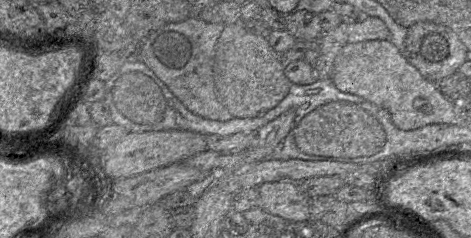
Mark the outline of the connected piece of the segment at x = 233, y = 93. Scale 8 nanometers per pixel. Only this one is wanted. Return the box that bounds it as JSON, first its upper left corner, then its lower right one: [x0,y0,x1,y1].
[213,22,292,118]

